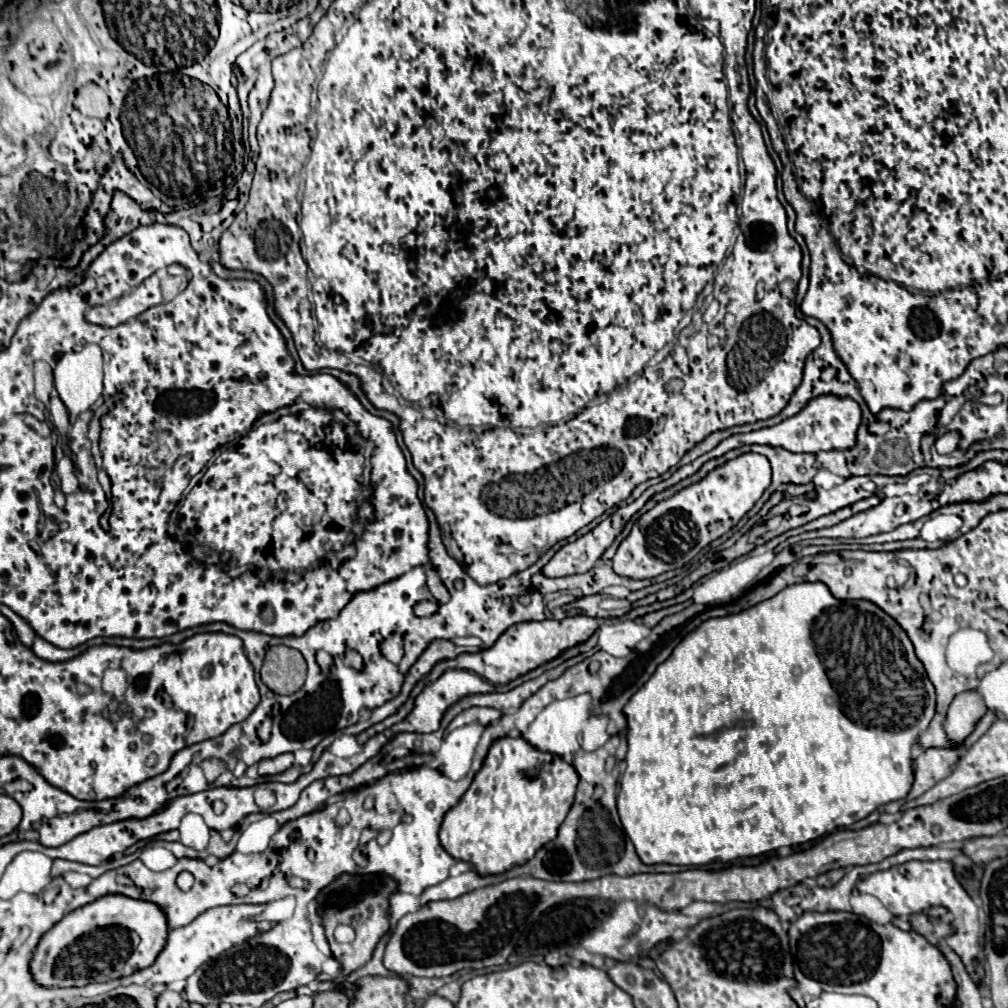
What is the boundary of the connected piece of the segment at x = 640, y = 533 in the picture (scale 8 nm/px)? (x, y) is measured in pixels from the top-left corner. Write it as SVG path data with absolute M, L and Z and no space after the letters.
M746 452L714 468L700 482L678 490L666 500L660 500L652 510L644 512L634 522L630 534L620 542L612 558L614 572L642 580L682 568L704 546L726 534L754 506L754 502L770 486L770 478L772 470L768 458Z

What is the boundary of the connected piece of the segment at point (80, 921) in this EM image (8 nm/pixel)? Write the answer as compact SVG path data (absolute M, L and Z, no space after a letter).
M108 894L72 910L60 924L46 932L34 952L30 970L38 984L52 988L108 982L148 968L164 950L166 938L168 920L160 906L124 894Z

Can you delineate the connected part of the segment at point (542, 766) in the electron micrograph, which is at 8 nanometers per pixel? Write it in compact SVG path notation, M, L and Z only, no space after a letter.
M522 736L498 738L490 746L482 762L482 768L476 772L470 788L464 792L458 804L446 812L440 828L440 842L450 856L474 864L474 868L482 876L506 872L514 864L522 864L524 860L532 858L536 850L540 850L546 842L556 838L558 826L564 822L574 802L576 784L578 774L574 766L568 764L564 758L534 748Z

